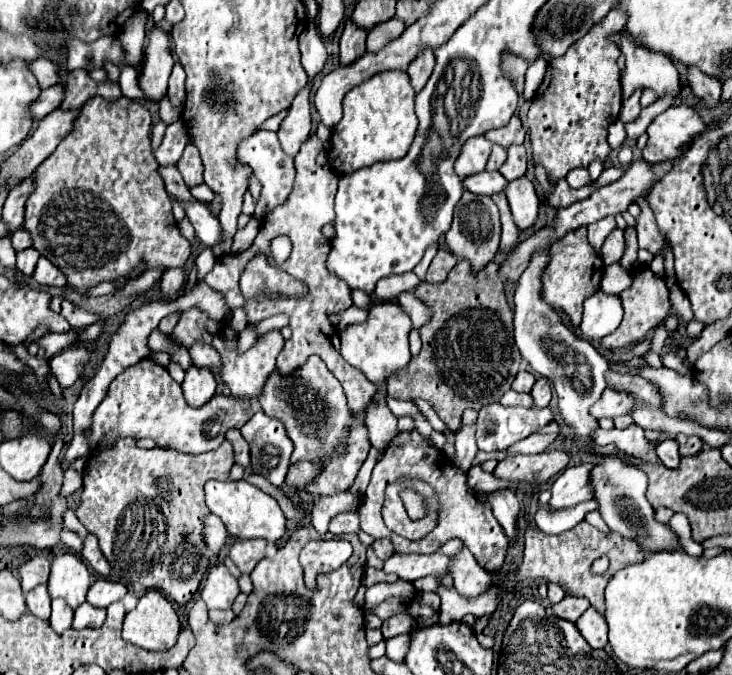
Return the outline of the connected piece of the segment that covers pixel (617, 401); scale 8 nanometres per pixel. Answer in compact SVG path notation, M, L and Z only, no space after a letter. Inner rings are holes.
M610 388L604 390L602 398L590 408L596 418L618 418L624 414L632 414L636 408L636 398L626 392L614 392Z

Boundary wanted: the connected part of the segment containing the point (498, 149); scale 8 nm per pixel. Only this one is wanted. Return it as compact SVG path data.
M492 146L492 154L490 154L490 160L486 164L486 170L498 170L506 160L506 150L502 146Z

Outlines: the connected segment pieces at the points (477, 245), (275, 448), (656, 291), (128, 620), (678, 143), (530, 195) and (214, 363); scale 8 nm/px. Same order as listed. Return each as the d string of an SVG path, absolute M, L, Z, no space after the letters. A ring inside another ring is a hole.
M464 190L460 202L456 204L452 226L444 236L446 236L448 250L458 260L468 260L472 272L480 272L480 268L486 268L486 264L494 260L498 252L498 244L500 244L500 218L498 218L498 208L492 202L492 198L476 196Z
M258 410L240 428L240 432L250 444L254 472L280 486L286 476L292 454L292 442L286 436L284 424Z
M638 266L632 274L632 286L626 288L620 294L622 300L622 308L624 308L624 320L618 326L616 332L604 336L600 340L600 346L606 350L624 350L630 348L642 340L648 338L648 334L660 326L668 314L670 314L670 302L668 302L668 288L666 288L666 280L664 276L656 276L654 272L650 272L648 266Z
M150 590L138 600L138 606L126 614L122 638L134 646L144 648L144 650L168 650L176 644L178 632L180 632L180 620L178 620L176 610L160 592Z
M670 106L658 114L646 130L648 144L642 152L644 160L656 164L666 158L674 158L676 152L680 152L680 148L686 146L702 130L704 122L690 106Z
M526 176L522 180L514 180L506 188L506 196L516 226L520 230L532 228L538 220L538 210L540 210L540 200L536 196L534 184Z
M196 342L188 352L196 366L206 366L214 372L216 378L220 376L220 354L216 352L216 348L212 348L210 344L204 344L204 342Z

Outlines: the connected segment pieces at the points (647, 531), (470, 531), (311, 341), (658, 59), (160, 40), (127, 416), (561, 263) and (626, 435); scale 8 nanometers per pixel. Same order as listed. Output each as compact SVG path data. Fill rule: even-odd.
M598 454L598 462L590 472L590 486L594 492L594 500L598 502L598 512L602 514L610 530L620 532L620 536L636 540L640 544L648 542L650 552L682 550L678 534L668 524L660 524L654 518L654 508L646 498L646 474L632 462L632 458Z
M418 430L400 432L398 436L392 438L388 448L384 450L384 456L378 460L378 464L372 470L370 484L368 484L368 488L364 492L362 504L358 506L358 516L360 516L360 526L362 526L362 530L366 534L370 534L374 538L388 538L388 540L392 540L392 536L394 536L394 550L396 552L404 552L404 554L430 554L440 544L446 544L452 538L460 538L466 544L466 548L474 554L478 564L482 568L486 568L488 572L496 572L502 566L504 556L506 556L506 548L508 548L508 536L504 536L504 530L500 528L498 520L492 516L490 504L480 504L474 498L474 492L466 484L466 474L456 470L448 462L448 458L444 456L444 452L432 448L418 434ZM400 476L414 476L414 478L424 480L426 484L430 484L434 488L434 492L438 496L438 502L440 502L438 524L420 542L410 542L410 540L404 540L402 536L396 536L392 530L386 528L386 524L382 520L382 514L380 514L382 504L384 504L384 490L386 490L386 486L396 482ZM368 498L370 498L370 502L368 502ZM368 506L372 510L366 510ZM368 512L372 512L370 520L368 520Z
M314 134L310 136L300 152L296 154L294 162L296 162L296 182L294 182L294 190L290 194L290 198L276 208L274 212L270 212L262 226L260 232L254 240L254 244L240 252L240 254L224 254L216 260L212 272L206 274L204 282L214 288L216 292L224 294L226 304L230 310L242 308L246 312L248 322L260 322L268 316L274 314L286 314L290 318L290 330L292 336L290 340L286 340L284 350L278 356L278 372L284 376L292 374L296 368L300 368L300 364L304 364L308 360L308 356L318 354L326 366L334 372L334 376L338 378L338 382L344 388L344 394L348 398L348 408L352 412L352 416L356 416L356 420L364 422L366 418L366 408L370 406L370 402L376 396L376 386L372 382L368 382L368 378L358 370L352 368L342 356L340 356L340 336L334 328L334 324L330 322L330 316L346 310L352 306L352 290L348 288L348 284L344 284L342 280L338 280L336 276L332 276L326 270L326 256L330 250L330 240L324 238L322 234L322 226L328 222L334 222L334 196L336 196L336 184L338 184L338 176L336 172L330 168L330 164L326 166L318 166L316 164L316 156L324 150L324 142ZM278 234L286 234L292 240L292 254L290 258L280 266L280 270L292 274L294 278L300 278L304 284L308 284L310 294L306 298L262 298L262 300L246 300L238 288L238 280L240 274L244 272L246 264L260 252L268 252L268 244L274 236Z
M622 40L620 50L626 56L626 70L622 74L622 96L628 98L638 88L650 88L656 96L672 94L678 98L680 94L680 74L674 62L656 52L648 52L644 46Z
M154 28L150 32L150 42L144 48L144 64L138 76L140 90L144 98L150 102L160 102L168 90L168 76L172 72L174 58L170 54L168 34L162 28Z
M144 358L138 364L134 364L132 368L126 368L126 372L122 372L120 376L116 376L116 380L110 384L106 398L96 408L96 412L92 416L92 426L86 432L88 432L88 440L90 440L90 452L92 452L92 448L100 448L100 444L116 444L118 438L152 438L156 442L156 446L160 446L160 448L174 448L174 450L180 450L186 454L204 454L224 442L226 430L240 428L250 416L252 416L250 400L224 396L224 394L216 394L210 402L206 402L200 408L190 408L182 398L180 386L168 376L168 370L160 364L156 364L154 360Z
M580 226L578 230L572 230L564 238L556 240L550 248L548 258L550 258L550 262L546 264L546 268L542 272L540 296L552 308L564 310L570 316L574 328L578 328L580 320L582 320L582 302L600 290L604 262L602 262L600 254L596 254L590 248L590 244L586 240L586 228L584 226Z
M630 426L626 430L596 430L594 432L594 442L600 444L600 446L606 446L606 444L618 444L620 450L624 450L624 454L628 456L634 456L636 460L640 462L660 462L654 448L656 448L656 442L650 442L646 436L644 436L644 428L640 426Z

